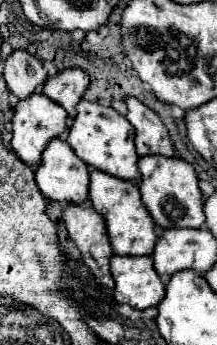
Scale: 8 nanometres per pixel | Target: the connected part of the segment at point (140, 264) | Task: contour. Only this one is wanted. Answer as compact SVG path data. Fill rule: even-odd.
M112 256L110 270L116 282L114 300L118 304L146 310L162 302L166 286L154 272L154 260L150 256Z

